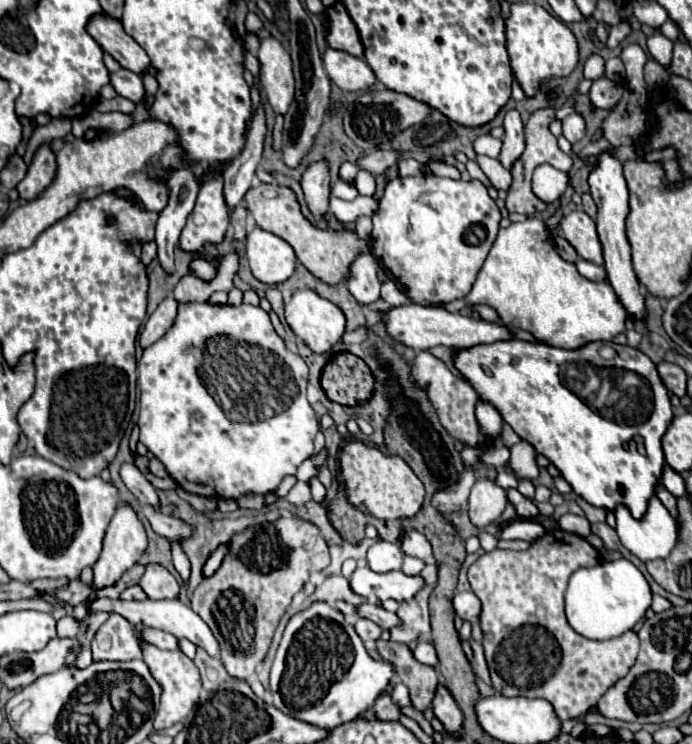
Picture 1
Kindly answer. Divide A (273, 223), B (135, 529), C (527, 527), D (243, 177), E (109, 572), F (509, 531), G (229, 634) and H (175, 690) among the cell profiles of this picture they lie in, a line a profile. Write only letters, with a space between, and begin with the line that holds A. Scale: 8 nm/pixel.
A
B E
C F
D
G
H

